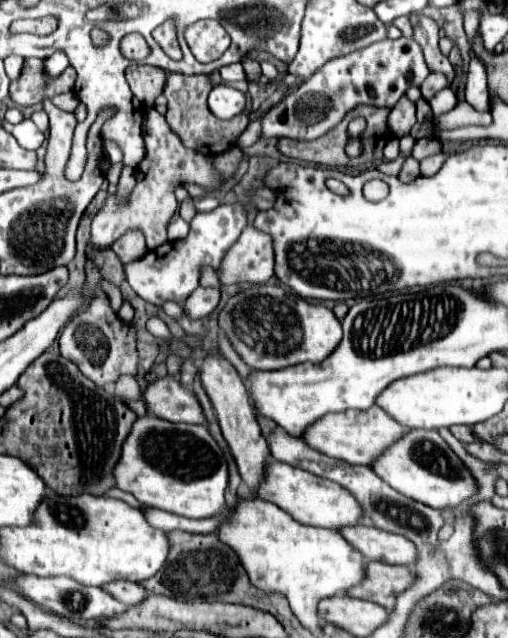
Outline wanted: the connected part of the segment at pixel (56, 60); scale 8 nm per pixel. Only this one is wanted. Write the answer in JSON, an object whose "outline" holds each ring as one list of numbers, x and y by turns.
{"outline":[[58,51,58,53,54,53,52,57,48,57,46,59,46,71,48,71,48,75,50,77,56,77,56,75,60,75,66,67,68,67,70,63,68,63,68,57,66,57,66,53,62,51]]}

